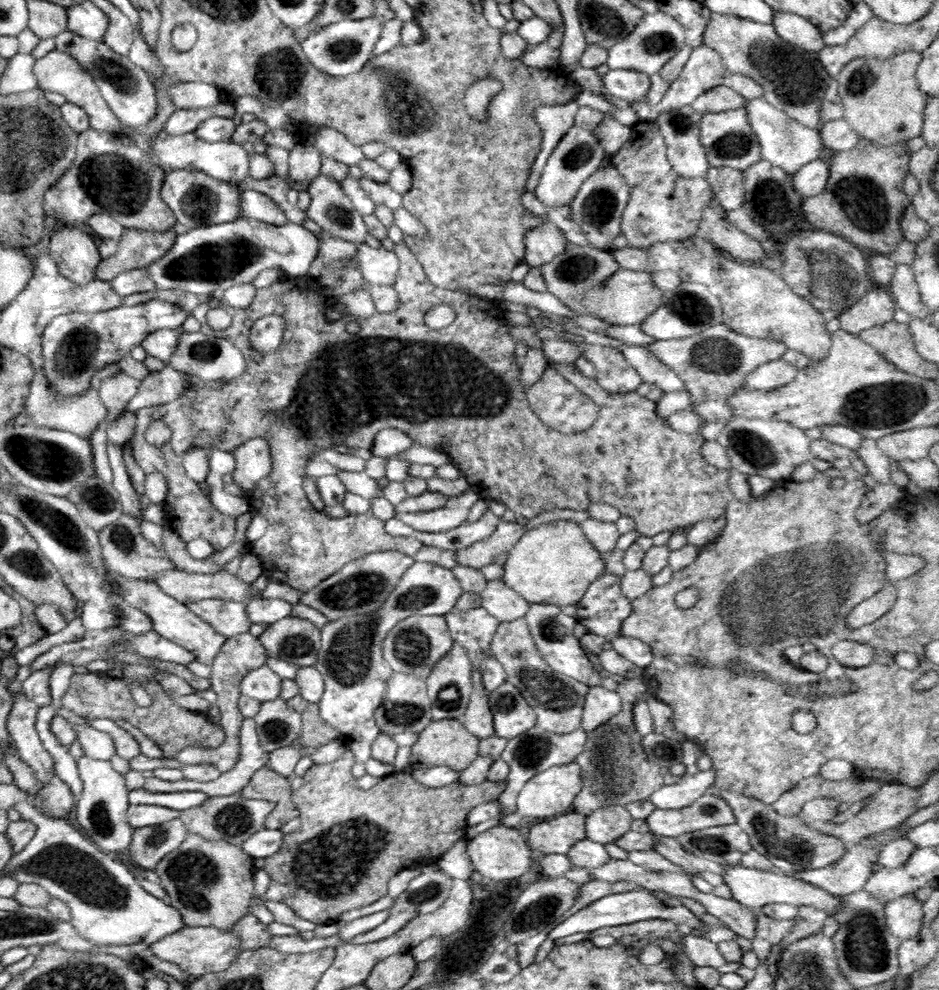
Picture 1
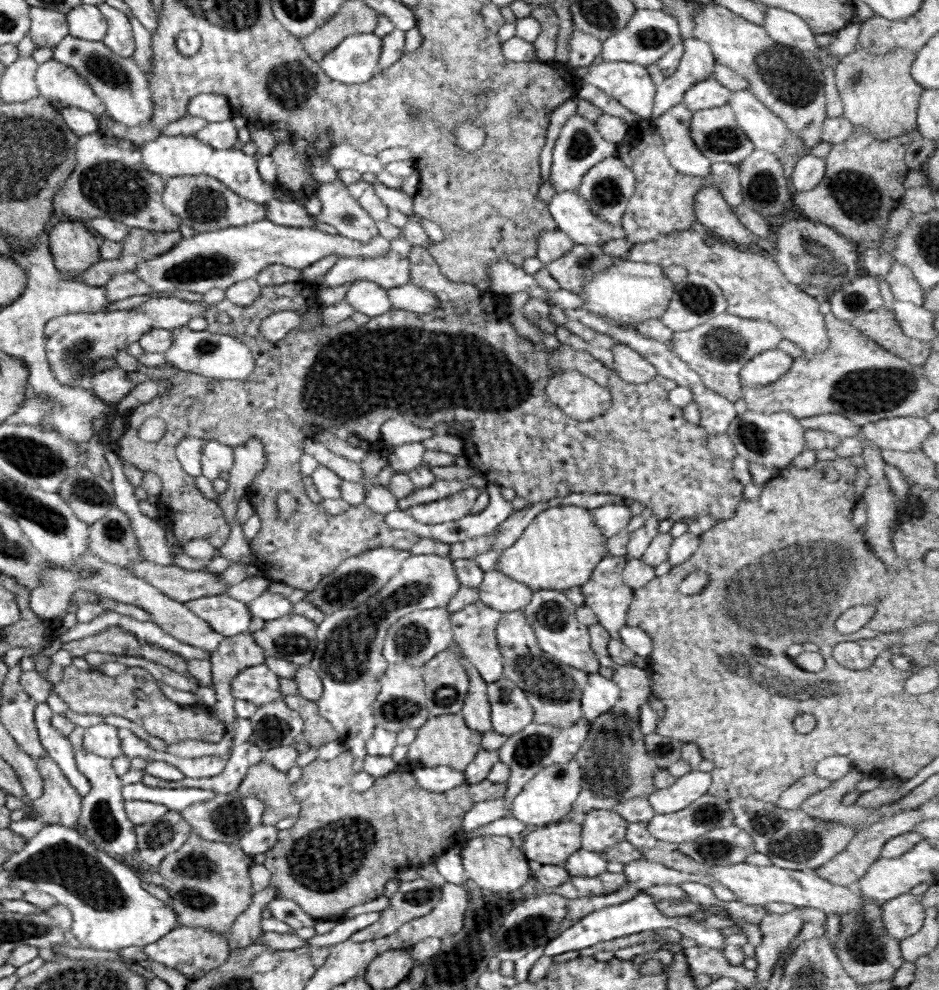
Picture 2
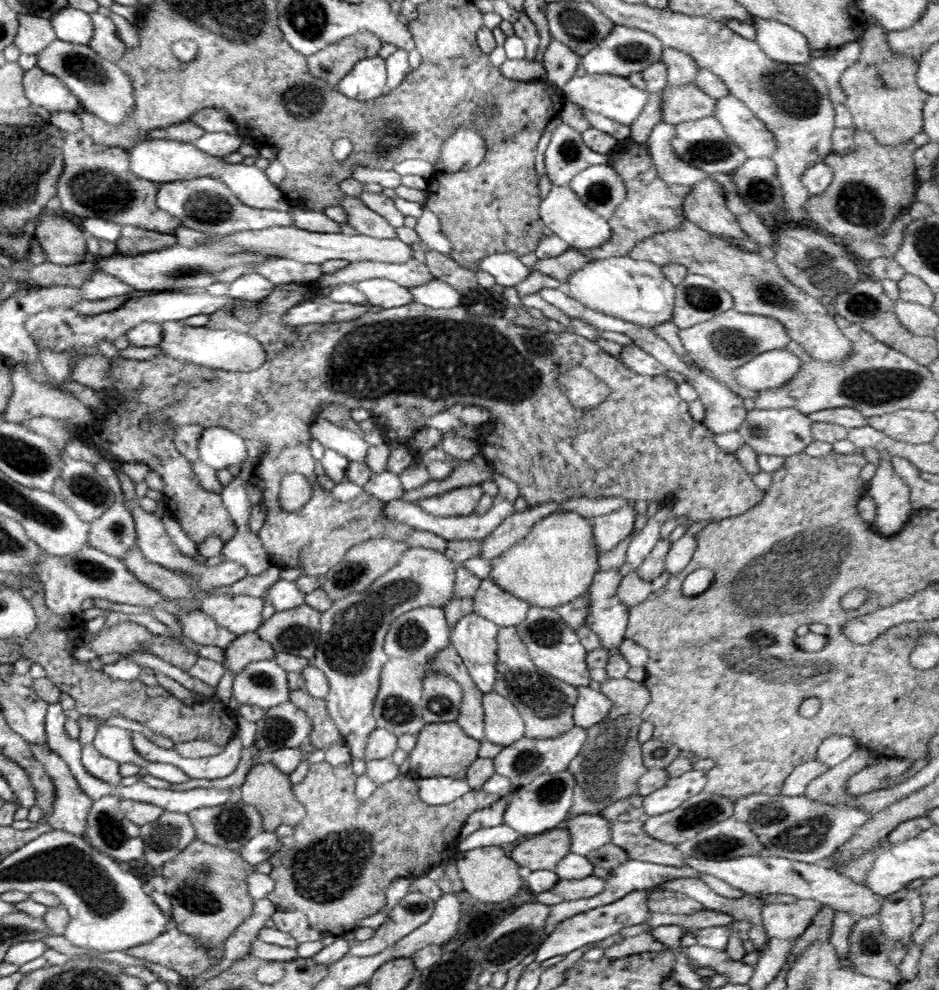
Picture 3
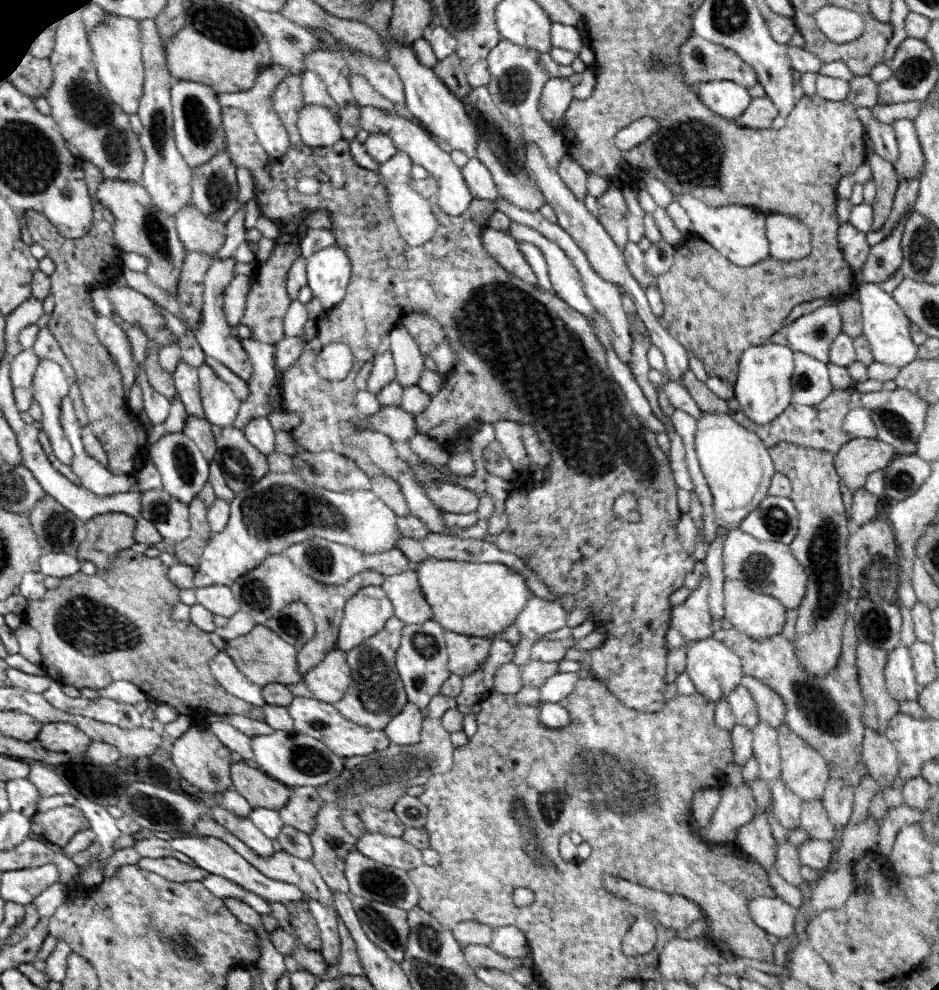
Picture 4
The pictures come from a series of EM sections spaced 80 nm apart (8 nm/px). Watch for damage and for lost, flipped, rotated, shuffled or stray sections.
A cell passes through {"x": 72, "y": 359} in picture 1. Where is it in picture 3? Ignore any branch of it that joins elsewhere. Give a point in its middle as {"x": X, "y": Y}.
{"x": 62, "y": 329}

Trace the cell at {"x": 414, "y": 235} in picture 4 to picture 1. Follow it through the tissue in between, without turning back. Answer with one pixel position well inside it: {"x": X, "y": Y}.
{"x": 198, "y": 355}

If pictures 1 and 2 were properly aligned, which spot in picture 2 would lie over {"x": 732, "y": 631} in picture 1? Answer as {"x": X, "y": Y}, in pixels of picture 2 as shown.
{"x": 732, "y": 626}

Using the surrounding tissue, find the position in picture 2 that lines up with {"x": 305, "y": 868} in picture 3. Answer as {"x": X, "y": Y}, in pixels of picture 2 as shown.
{"x": 302, "y": 857}

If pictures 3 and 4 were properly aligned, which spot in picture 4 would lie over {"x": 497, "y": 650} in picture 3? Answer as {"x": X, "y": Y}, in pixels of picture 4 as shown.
{"x": 377, "y": 629}

